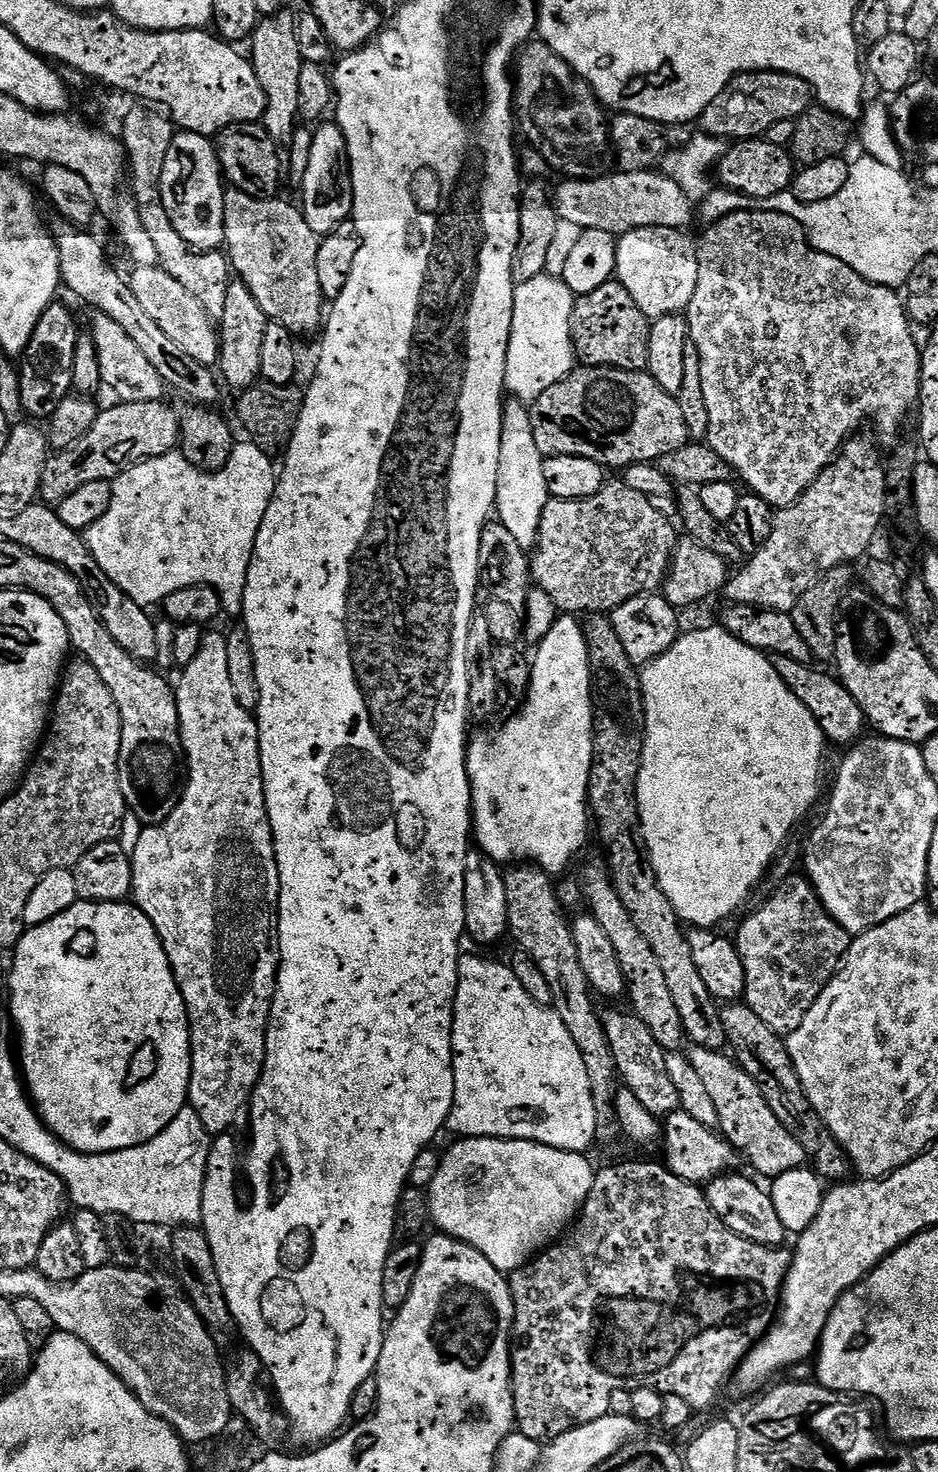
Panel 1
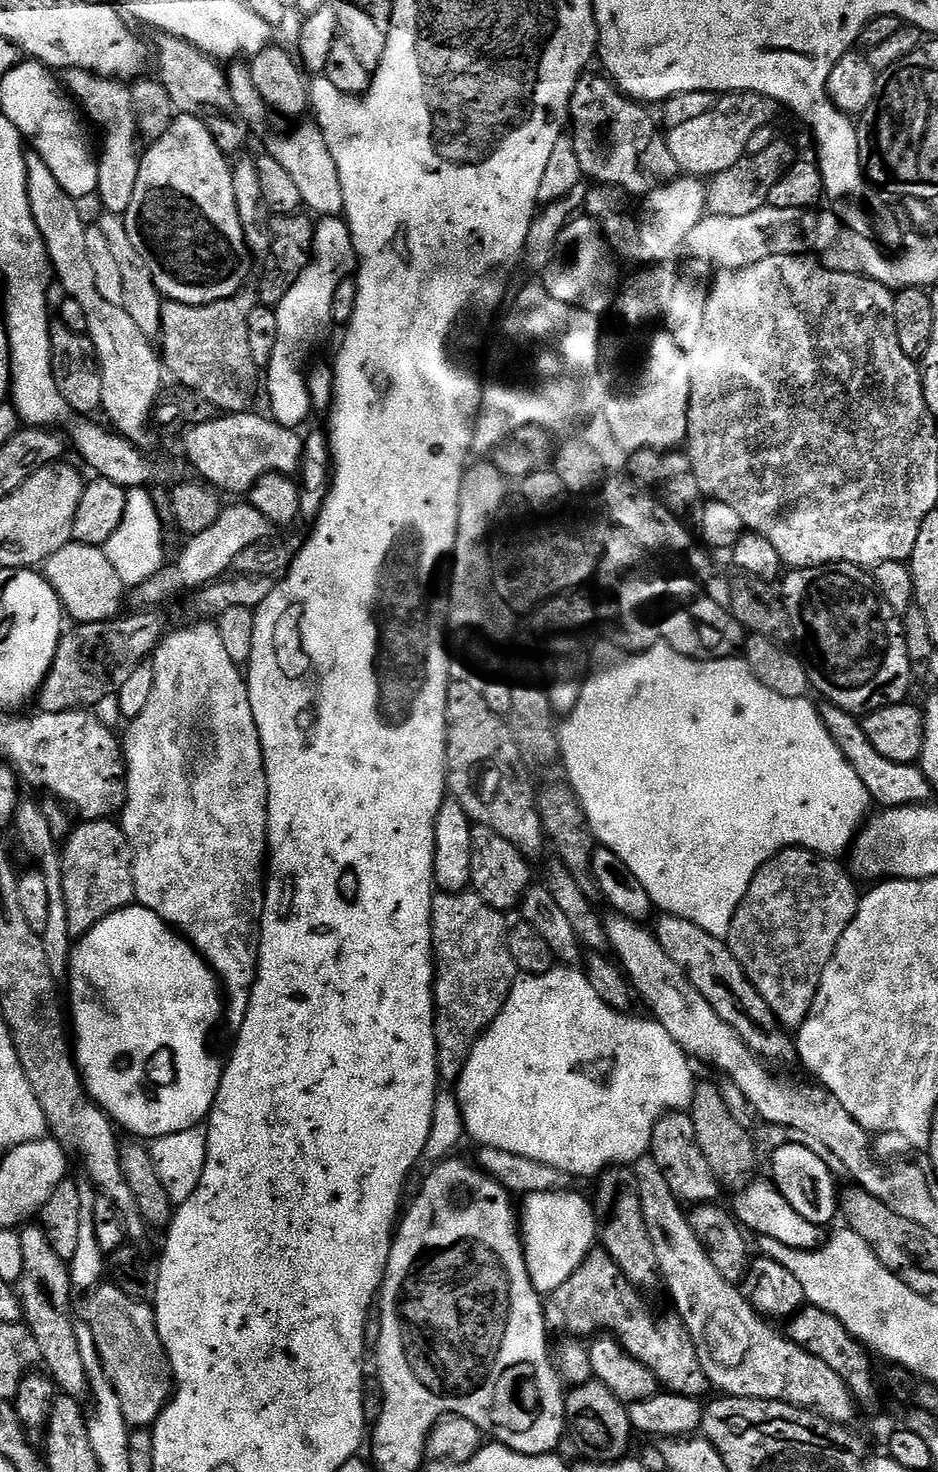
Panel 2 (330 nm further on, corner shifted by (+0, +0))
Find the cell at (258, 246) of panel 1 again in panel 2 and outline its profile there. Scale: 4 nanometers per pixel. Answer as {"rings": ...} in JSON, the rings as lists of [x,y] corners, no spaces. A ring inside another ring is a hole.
{"rings":[[[157,35],[154,44],[155,75],[166,88],[175,111],[185,116],[198,118],[210,130],[216,145],[226,154],[233,154],[248,140],[249,129],[240,119],[240,111],[234,106],[225,69],[202,49],[196,48],[180,37]]]}

